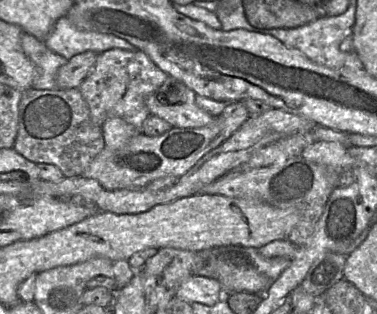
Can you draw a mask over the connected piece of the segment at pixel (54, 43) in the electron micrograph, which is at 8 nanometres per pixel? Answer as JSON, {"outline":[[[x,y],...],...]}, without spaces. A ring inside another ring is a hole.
{"outline":[[[66,17],[55,23],[43,42],[52,52],[67,60],[86,51],[99,54],[116,48],[129,51],[136,49],[126,40],[114,35],[81,30]]]}

